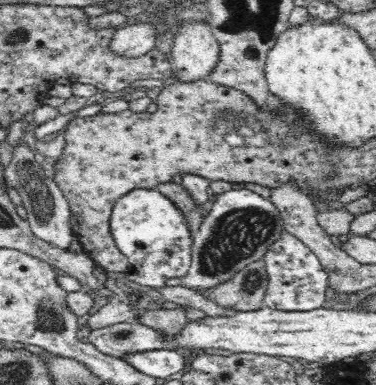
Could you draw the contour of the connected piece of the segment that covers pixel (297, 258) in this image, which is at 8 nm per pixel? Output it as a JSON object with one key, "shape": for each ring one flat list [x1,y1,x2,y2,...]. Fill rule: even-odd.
{"shape":[[284,232,282,237,268,248,263,259,269,279,264,297,266,308,278,311,312,311,324,307,324,290,328,276,322,267,320,258,303,241]]}

